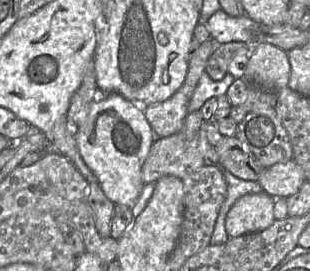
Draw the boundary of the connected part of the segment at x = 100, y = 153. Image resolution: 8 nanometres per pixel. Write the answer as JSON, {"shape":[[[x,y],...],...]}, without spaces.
{"shape":[[[97,88],[97,96],[86,120],[78,127],[75,140],[85,164],[108,199],[114,204],[132,208],[145,185],[142,167],[155,140],[144,113],[120,94],[105,95]]]}

